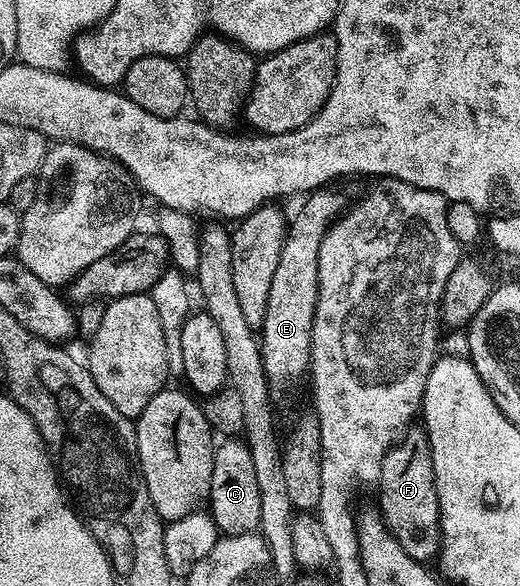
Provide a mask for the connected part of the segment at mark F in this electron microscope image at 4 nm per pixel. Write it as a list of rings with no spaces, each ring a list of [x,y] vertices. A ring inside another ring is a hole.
[[[425,428],[407,429],[398,444],[390,449],[382,464],[382,479],[377,489],[377,508],[396,543],[416,561],[430,563],[433,557],[435,560],[442,548],[442,528],[438,522],[438,496],[434,486],[432,451]]]

